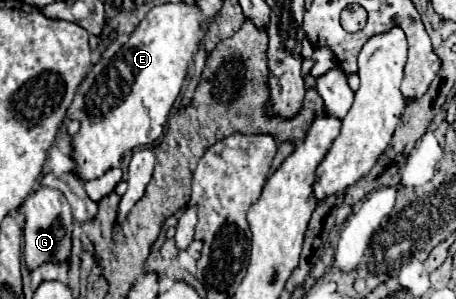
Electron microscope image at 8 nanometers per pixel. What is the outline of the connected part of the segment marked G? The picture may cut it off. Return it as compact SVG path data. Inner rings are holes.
M38 187L20 207L20 211L26 217L24 227L24 263L28 271L38 269L42 263L66 263L70 259L72 249L72 211L68 207L68 201L64 199L64 193L50 189L50 187Z

